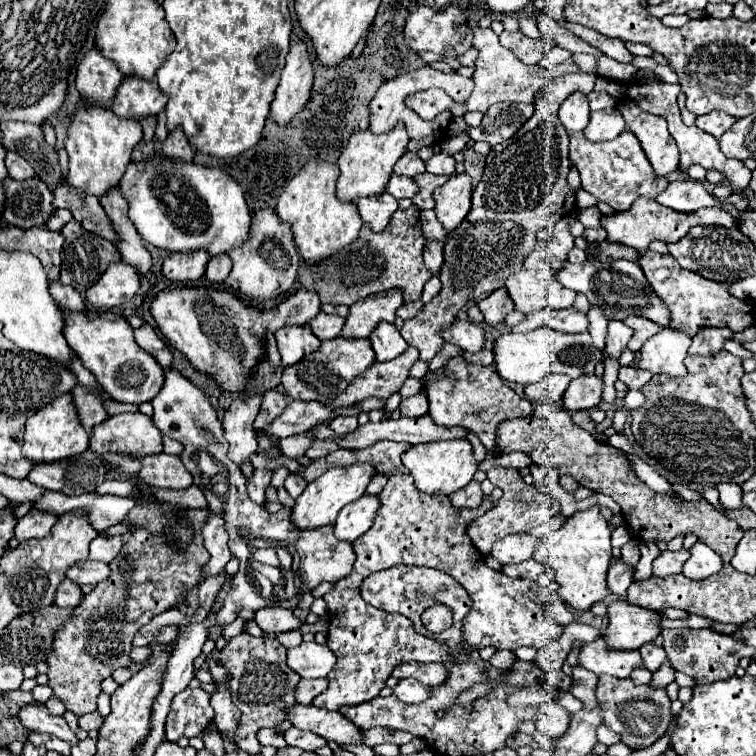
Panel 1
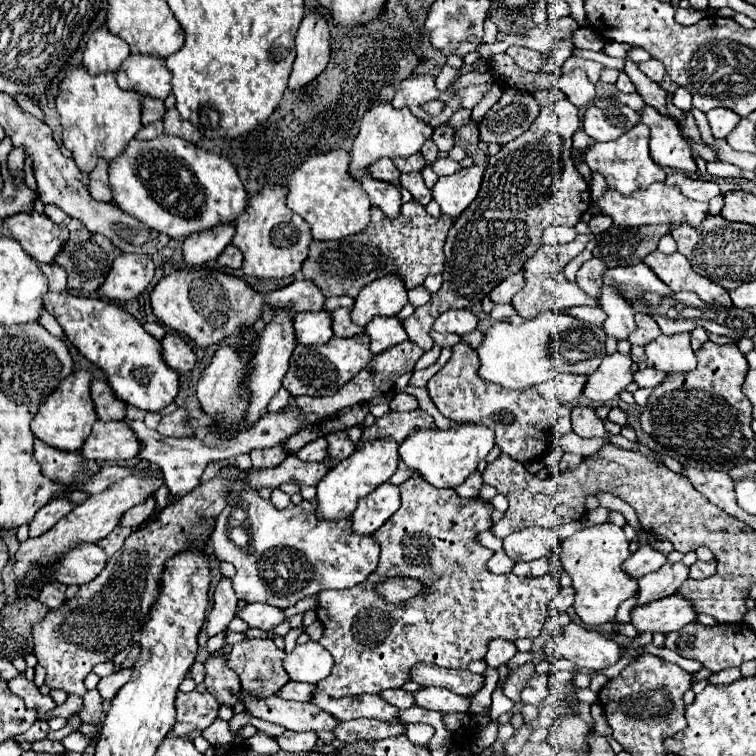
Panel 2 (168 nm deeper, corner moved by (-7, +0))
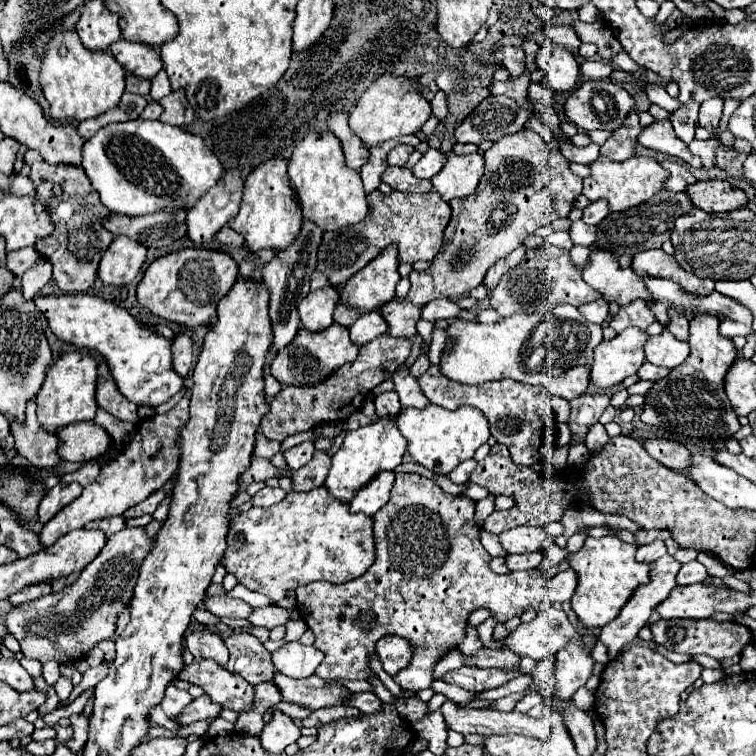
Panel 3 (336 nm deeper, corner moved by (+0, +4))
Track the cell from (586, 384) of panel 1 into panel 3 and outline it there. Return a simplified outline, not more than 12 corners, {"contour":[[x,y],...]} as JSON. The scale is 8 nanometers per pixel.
{"contour":[[627,328],[595,348],[591,384],[621,384],[645,362],[647,334]]}

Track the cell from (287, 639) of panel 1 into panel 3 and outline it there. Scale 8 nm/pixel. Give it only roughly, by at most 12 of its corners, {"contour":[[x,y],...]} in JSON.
{"contour":[[279,606],[255,608],[249,616],[253,626],[273,630],[289,620]]}

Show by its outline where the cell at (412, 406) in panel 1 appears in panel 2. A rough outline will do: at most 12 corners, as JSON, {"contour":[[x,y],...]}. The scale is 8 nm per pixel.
{"contour":[[394,394],[390,410],[406,412],[418,408],[410,394]]}

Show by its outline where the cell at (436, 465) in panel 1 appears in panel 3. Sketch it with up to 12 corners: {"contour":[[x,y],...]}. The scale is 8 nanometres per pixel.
{"contour":[[433,404],[397,426],[413,462],[449,474],[491,436],[483,412]]}

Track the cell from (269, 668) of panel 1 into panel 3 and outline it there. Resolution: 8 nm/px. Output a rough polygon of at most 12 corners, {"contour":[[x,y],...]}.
{"contour":[[247,632],[225,638],[227,670],[251,686],[273,680],[271,652]]}

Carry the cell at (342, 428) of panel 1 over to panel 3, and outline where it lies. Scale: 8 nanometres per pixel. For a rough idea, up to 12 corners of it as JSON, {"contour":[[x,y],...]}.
{"contour":[[327,450],[293,472],[293,490],[323,486],[331,464]]}

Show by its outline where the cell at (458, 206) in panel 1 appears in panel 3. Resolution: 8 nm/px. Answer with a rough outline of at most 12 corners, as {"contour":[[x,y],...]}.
{"contour":[[447,154],[431,178],[441,200],[465,198],[483,176],[483,156]]}

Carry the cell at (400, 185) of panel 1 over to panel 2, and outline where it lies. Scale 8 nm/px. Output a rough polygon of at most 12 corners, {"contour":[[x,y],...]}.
{"contour":[[388,158],[376,160],[368,172],[376,180],[400,186],[400,172]]}

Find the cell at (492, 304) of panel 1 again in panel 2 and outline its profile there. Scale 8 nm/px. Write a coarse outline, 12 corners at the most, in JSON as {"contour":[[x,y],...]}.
{"contour":[[524,274],[502,280],[488,296],[492,302],[510,304],[524,286]]}

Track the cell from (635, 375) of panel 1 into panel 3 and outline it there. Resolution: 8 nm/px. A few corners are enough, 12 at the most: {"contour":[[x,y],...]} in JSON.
{"contour":[[643,362],[637,376],[651,382],[669,374],[669,368],[659,368]]}

